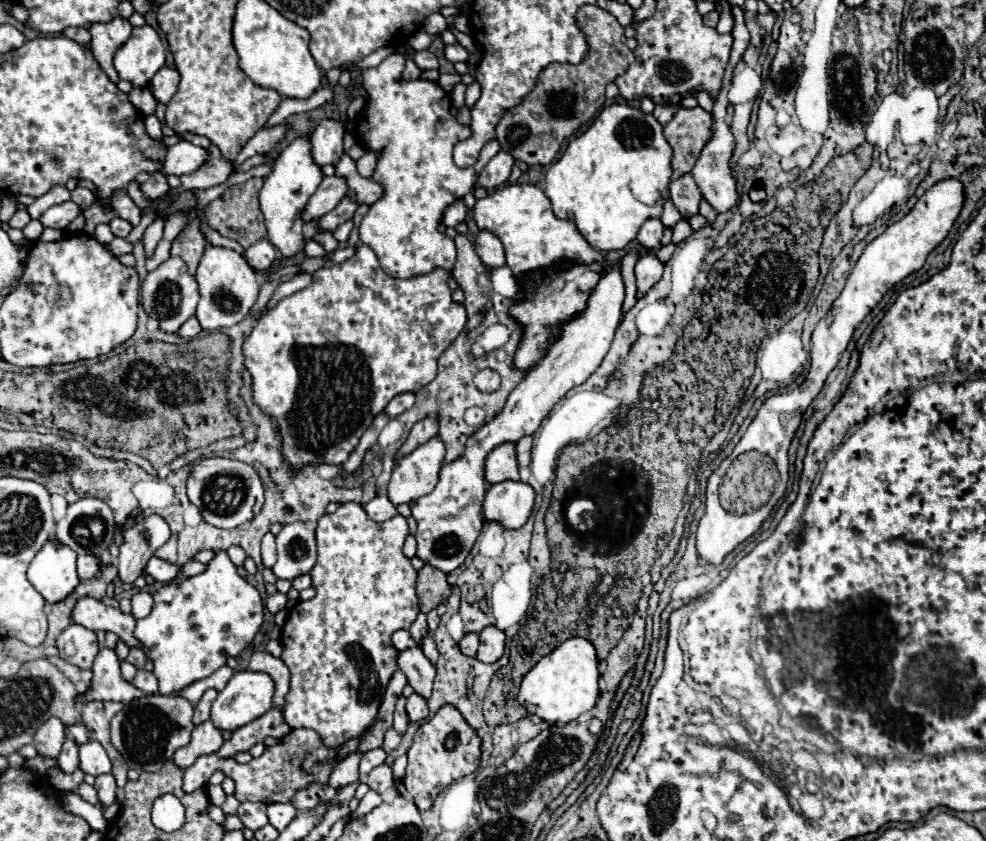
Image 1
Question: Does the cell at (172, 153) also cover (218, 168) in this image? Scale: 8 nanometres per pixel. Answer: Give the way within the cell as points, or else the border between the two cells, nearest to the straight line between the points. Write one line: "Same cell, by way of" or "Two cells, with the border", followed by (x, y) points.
Two cells, with the border (180, 177), (190, 174), (195, 170), (198, 170), (206, 162), (207, 151), (204, 149), (204, 147)

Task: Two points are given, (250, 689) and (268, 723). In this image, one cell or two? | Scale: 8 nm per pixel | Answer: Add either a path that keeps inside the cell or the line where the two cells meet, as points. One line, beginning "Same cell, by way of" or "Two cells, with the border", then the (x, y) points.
Two cells, with the border (230, 733), (233, 733), (241, 726), (245, 726), (245, 724), (249, 724), (255, 718), (263, 716), (263, 714), (266, 714), (274, 707)

